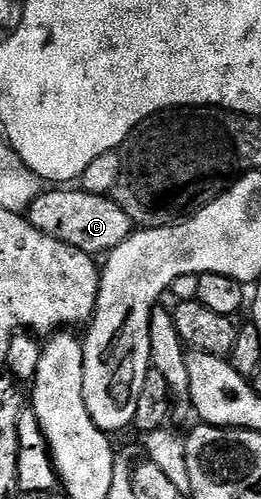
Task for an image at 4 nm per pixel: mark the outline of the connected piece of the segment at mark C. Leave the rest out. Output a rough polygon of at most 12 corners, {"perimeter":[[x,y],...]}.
{"perimeter":[[42,191],[27,210],[40,233],[108,255],[134,232],[112,196]]}

